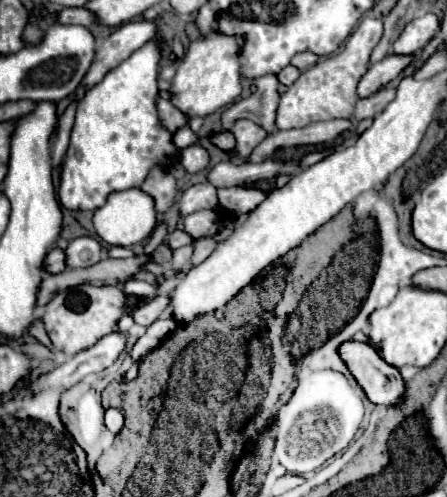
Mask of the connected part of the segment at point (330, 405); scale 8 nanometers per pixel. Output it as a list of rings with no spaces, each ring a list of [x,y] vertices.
[[[324,370],[324,376],[306,376],[296,386],[292,398],[278,412],[274,454],[292,474],[312,472],[334,454],[348,448],[360,428],[362,416],[362,400],[342,374]]]

